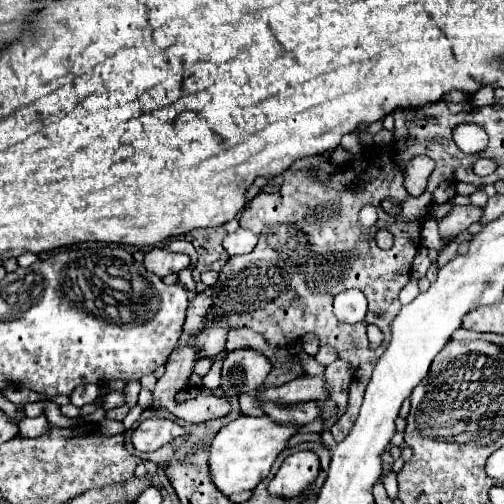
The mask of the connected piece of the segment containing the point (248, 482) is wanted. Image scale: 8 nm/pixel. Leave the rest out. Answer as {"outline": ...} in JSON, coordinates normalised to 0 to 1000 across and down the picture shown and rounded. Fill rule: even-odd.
{"outline":[[[472,825],[464,837],[444,845],[421,873],[413,933],[425,964],[444,984],[504,972],[508,960],[532,944],[548,905],[567,889],[567,877],[579,861],[587,861],[587,845],[579,841],[548,841],[532,825]]]}

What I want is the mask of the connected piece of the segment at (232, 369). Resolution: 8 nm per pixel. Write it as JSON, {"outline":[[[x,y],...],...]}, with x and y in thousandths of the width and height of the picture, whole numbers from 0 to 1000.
{"outline":[[[492,694],[456,698],[440,726],[437,774],[444,786],[500,782],[508,778],[508,770],[524,762],[536,734],[540,734],[536,714],[512,698]]]}

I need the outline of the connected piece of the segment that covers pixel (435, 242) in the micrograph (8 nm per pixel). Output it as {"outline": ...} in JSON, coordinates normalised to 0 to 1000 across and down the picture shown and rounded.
{"outline":[[[845,437],[845,440],[841,440],[841,452],[837,452],[837,488],[873,496],[873,488],[877,488],[877,472],[869,468],[865,437]]]}

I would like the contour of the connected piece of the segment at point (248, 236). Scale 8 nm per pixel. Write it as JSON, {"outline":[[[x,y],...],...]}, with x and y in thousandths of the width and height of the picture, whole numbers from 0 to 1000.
{"outline":[[[472,452],[468,460],[452,464],[444,476],[440,476],[440,488],[448,492],[452,504],[492,504],[504,496],[512,480],[512,468],[496,456],[484,456],[484,452]]]}

